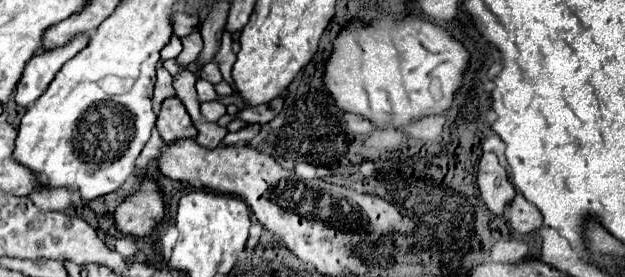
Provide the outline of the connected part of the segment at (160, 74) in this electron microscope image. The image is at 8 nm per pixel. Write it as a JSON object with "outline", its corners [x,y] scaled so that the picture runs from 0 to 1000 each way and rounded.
{"outline":[[[254,245],[254,253],[251,253],[251,296],[248,296],[245,390],[254,404],[261,361],[277,354],[277,347],[280,347],[280,325],[277,325],[277,274],[274,274],[264,245]]]}

